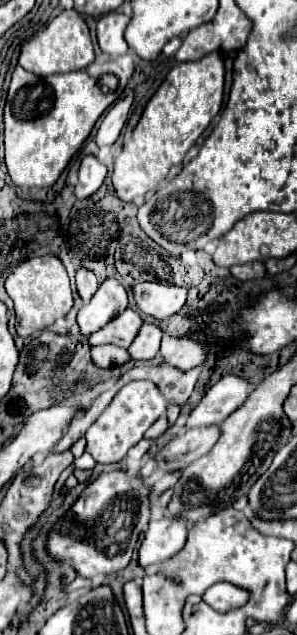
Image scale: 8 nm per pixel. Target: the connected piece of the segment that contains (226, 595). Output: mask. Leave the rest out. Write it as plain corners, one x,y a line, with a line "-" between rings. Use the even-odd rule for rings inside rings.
218,582
204,592
202,600
218,612
228,612
228,610
234,610
238,606
244,606
248,600
248,592
242,588
236,588
228,582

